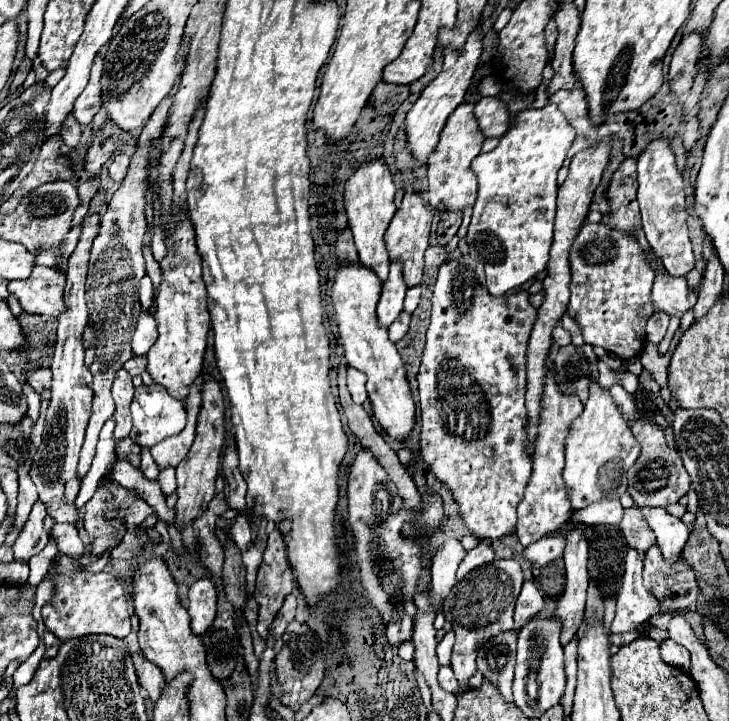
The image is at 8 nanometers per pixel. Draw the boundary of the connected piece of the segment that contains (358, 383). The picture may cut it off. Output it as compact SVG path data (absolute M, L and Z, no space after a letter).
M347 368L347 386L349 386L349 392L357 404L363 404L367 400L363 372L359 372L355 368Z

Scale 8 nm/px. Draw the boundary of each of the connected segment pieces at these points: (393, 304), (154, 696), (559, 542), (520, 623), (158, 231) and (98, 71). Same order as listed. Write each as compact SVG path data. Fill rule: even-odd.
M393 260L389 278L383 284L381 300L377 304L377 316L379 316L381 326L385 326L385 328L391 326L391 322L401 314L405 292L407 292L407 284L403 280L403 268L401 268L399 260Z
M145 660L145 662L137 668L137 676L139 676L141 688L145 688L145 690L149 692L149 698L151 698L153 702L159 700L161 690L163 690L163 684L167 684L167 682L165 682L165 676L163 676L163 672L161 672L161 668L155 666L153 662Z
M545 536L539 542L527 546L523 554L533 566L541 568L541 566L561 558L563 556L563 548L565 548L565 538L563 536Z
M525 582L515 606L515 632L519 632L531 618L535 618L541 612L543 604L545 600L537 586L533 582Z
M157 226L157 228L155 228L155 232L153 232L151 250L153 250L153 256L155 256L155 260L157 260L157 262L161 262L161 260L163 260L163 256L167 254L167 252L165 252L165 230L163 230L161 226Z
M97 56L91 68L91 80L77 98L73 108L73 116L81 126L87 126L101 108L101 76L103 76L103 58Z

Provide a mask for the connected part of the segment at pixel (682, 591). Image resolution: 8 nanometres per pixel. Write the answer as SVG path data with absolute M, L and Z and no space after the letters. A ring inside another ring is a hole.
M657 546L649 548L645 554L643 582L645 588L661 602L661 606L665 606L659 614L683 612L699 596L691 566L685 560L679 560L675 566L667 564Z

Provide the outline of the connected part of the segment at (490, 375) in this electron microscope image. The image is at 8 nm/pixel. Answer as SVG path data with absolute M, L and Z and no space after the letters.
M459 256L455 260L447 260L439 266L437 272L437 282L433 288L433 310L431 310L431 324L427 330L427 344L425 352L421 358L421 368L419 368L419 406L421 406L421 456L429 464L431 472L453 492L455 502L461 508L463 522L467 528L483 538L483 540L497 540L505 534L509 534L515 528L517 522L517 504L523 498L527 480L531 476L531 460L527 456L527 440L525 440L525 424L527 424L527 410L525 410L525 350L527 350L527 340L531 334L531 328L537 318L537 310L529 304L529 294L527 292L517 292L517 294L505 294L505 296L491 296L487 292L487 286L483 284L483 264L479 260L467 256Z

